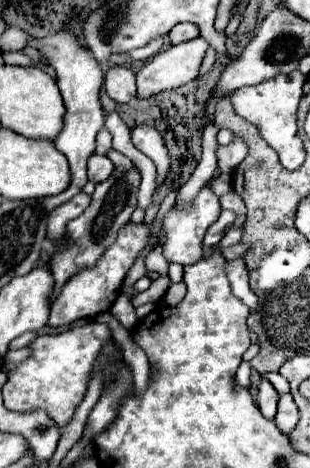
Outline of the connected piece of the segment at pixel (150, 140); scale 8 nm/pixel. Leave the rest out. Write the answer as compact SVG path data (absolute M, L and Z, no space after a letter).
M136 126L132 130L132 142L142 154L146 154L156 164L156 186L162 186L164 178L170 172L170 154L160 132L154 126Z

